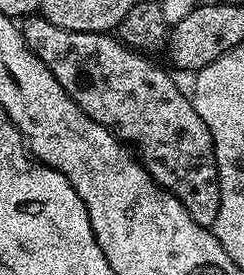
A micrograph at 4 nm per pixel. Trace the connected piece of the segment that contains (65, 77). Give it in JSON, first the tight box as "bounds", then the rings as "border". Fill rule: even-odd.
{"bounds":[21,17,199,151],"border":[[[31,17],[21,27],[29,49],[61,81],[61,89],[73,97],[73,101],[90,119],[103,127],[109,127],[123,140],[127,135],[139,135],[139,139],[147,139],[143,147],[151,151],[151,139],[155,139],[155,127],[127,127],[131,119],[139,119],[139,123],[159,123],[159,135],[167,131],[167,127],[175,127],[179,135],[175,135],[175,143],[179,147],[191,147],[191,127],[183,127],[183,123],[199,123],[195,119],[195,106],[186,94],[179,92],[179,87],[158,67],[150,63],[146,54],[127,46],[111,33],[81,33],[66,31],[57,25],[47,22],[42,17]],[[143,107],[143,111],[139,111]],[[167,123],[167,127],[163,127]]]}

